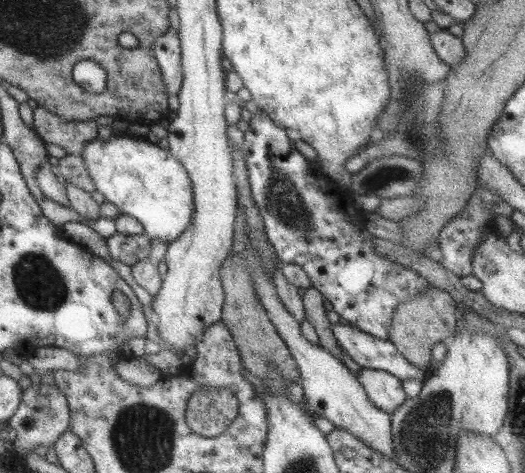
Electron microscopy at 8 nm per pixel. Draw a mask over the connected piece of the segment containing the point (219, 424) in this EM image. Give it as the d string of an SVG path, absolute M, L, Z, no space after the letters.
M203 386L188 401L186 424L194 434L216 437L234 423L238 412L238 400L230 390Z

